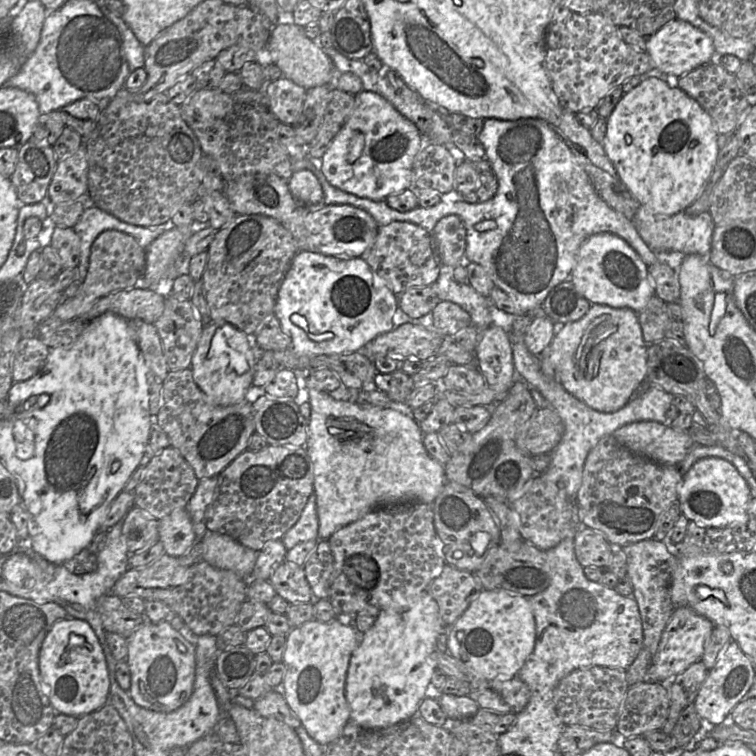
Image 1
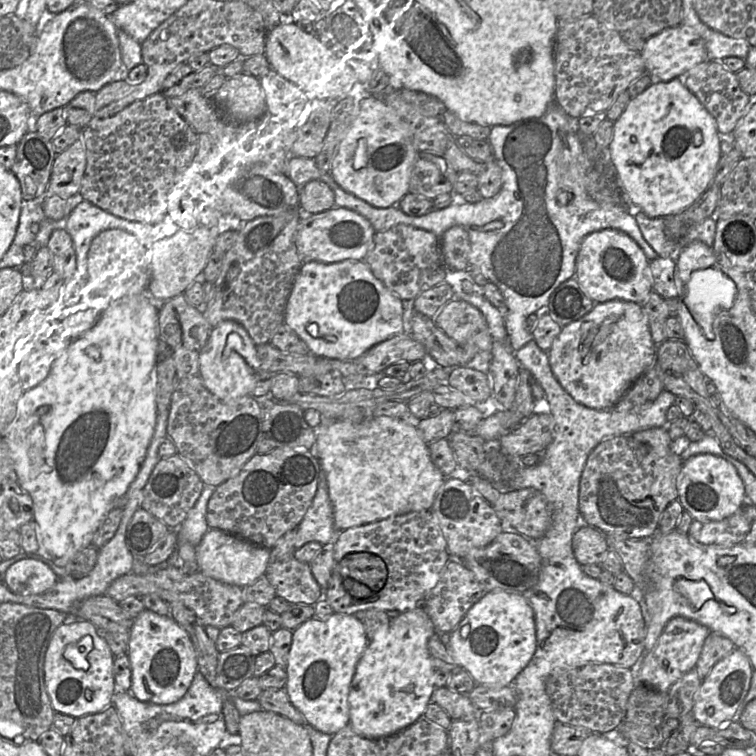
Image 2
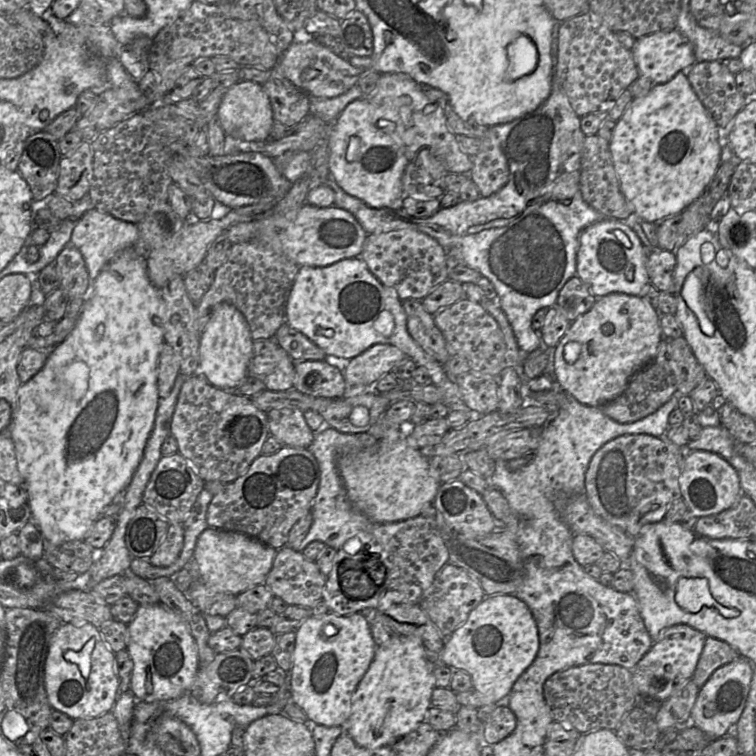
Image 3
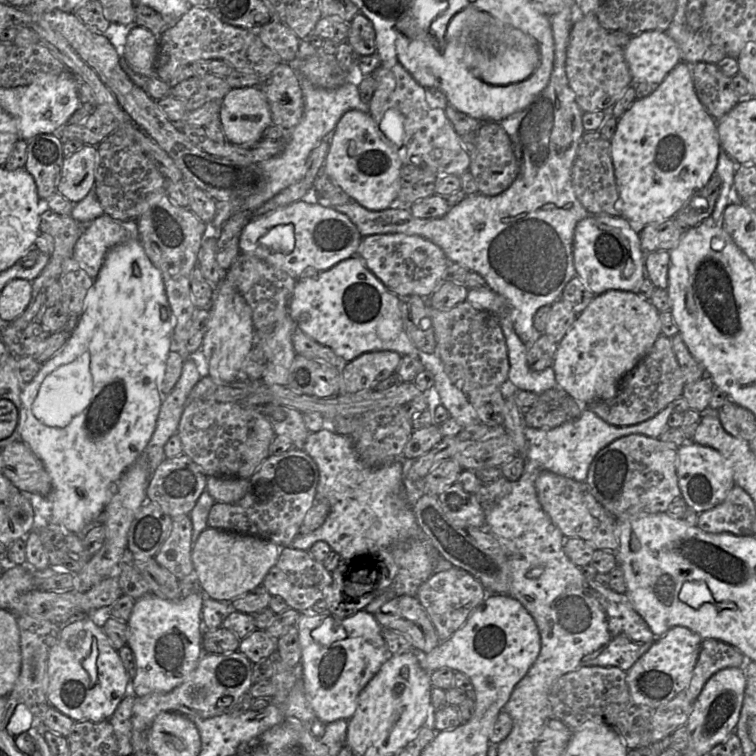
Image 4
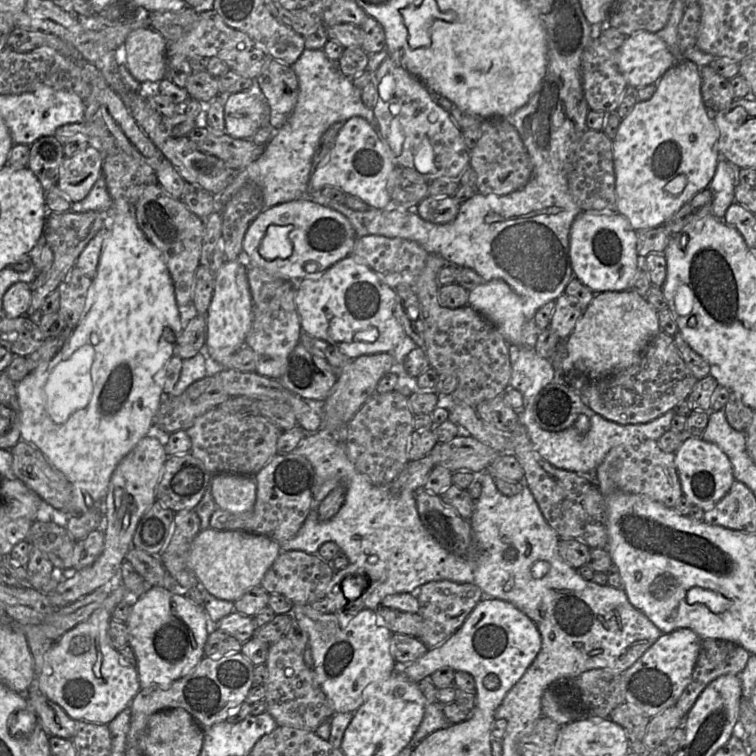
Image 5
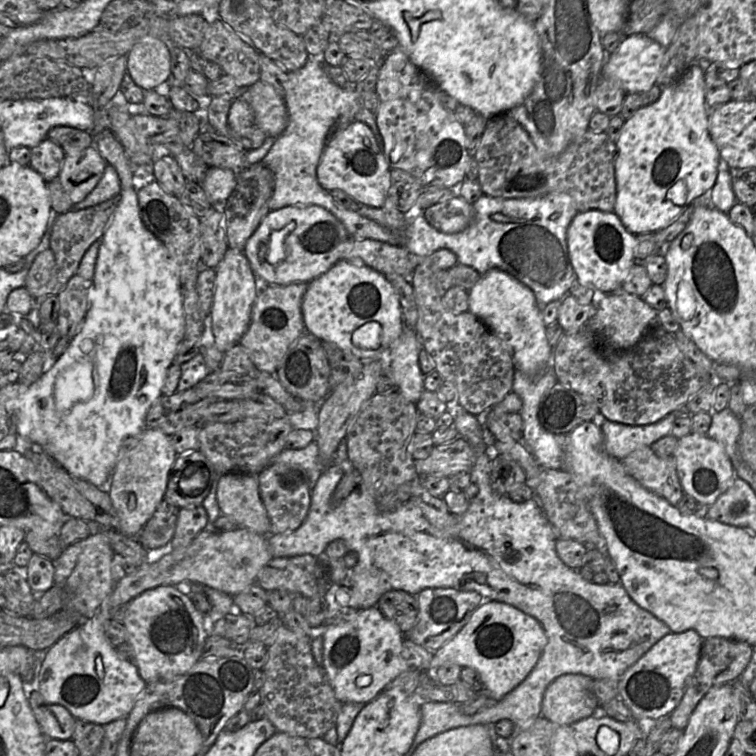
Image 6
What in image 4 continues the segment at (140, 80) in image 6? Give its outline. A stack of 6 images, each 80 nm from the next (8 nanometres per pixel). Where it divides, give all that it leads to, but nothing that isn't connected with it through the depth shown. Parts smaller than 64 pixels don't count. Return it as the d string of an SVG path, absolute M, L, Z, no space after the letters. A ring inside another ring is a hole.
M133 27L127 37L125 59L134 72L147 77L156 76L158 51L159 36L144 27Z

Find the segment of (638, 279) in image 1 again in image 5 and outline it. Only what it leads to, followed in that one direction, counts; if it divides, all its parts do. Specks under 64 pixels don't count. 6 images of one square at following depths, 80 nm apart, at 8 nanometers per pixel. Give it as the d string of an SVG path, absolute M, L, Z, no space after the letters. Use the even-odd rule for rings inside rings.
M582 211L570 230L570 260L574 277L595 295L629 290L638 270L637 242L637 231L621 214Z

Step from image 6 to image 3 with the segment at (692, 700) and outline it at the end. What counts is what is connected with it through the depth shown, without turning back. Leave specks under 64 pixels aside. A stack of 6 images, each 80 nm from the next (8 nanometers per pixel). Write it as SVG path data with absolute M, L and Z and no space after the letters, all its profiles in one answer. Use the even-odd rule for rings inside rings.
M707 637L692 680L701 688L719 667L737 659L740 654L726 642Z

